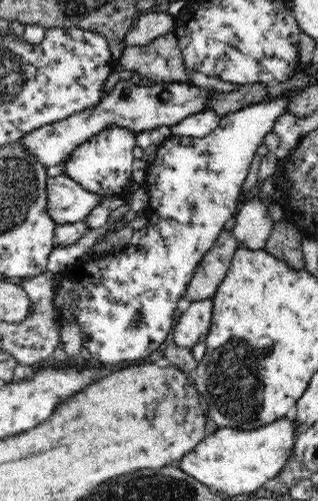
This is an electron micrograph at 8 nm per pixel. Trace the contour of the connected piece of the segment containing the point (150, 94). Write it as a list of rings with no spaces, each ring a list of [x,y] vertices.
[[[131,80],[122,81],[109,91],[109,95],[96,107],[70,115],[62,121],[48,124],[34,131],[25,133],[17,142],[20,147],[28,151],[28,156],[36,158],[36,162],[44,168],[56,167],[72,153],[80,143],[99,134],[102,129],[110,124],[126,126],[139,133],[144,129],[156,129],[167,125],[177,124],[196,113],[208,110],[208,103],[212,101],[215,92],[202,89],[192,83],[158,82],[152,87],[136,86]]]

